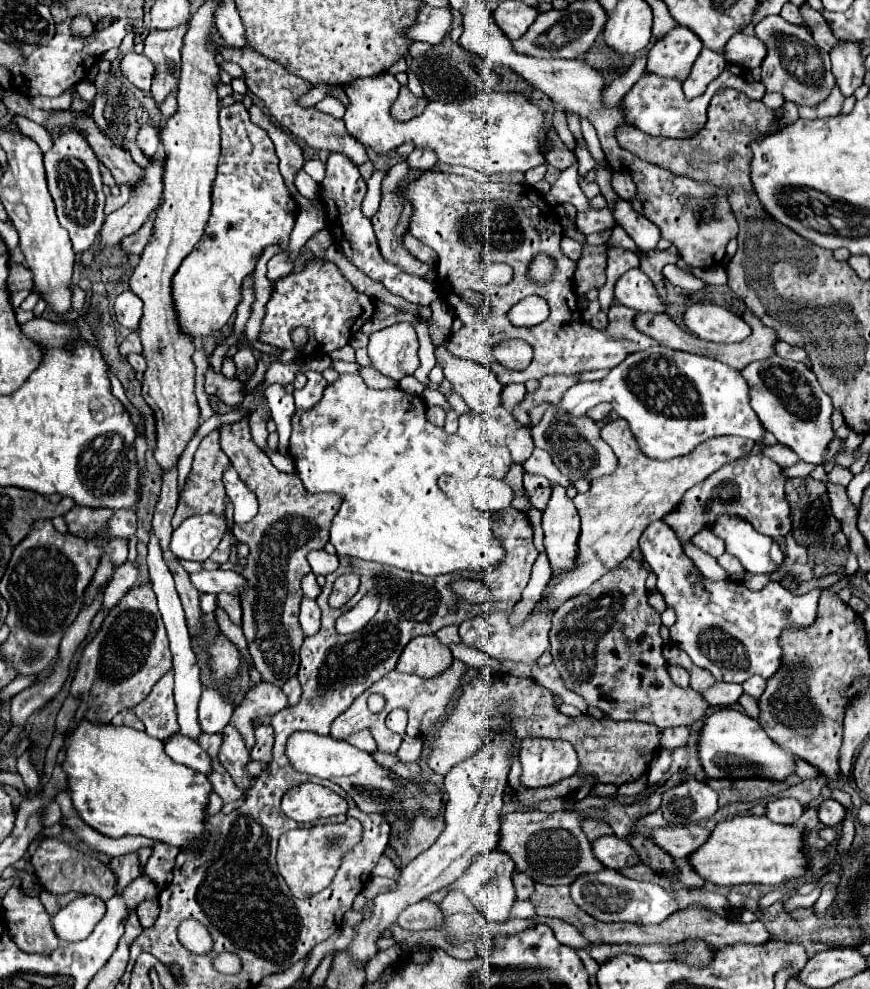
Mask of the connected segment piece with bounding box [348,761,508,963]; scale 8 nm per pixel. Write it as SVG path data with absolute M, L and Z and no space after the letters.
M472 761L472 765L464 765L458 763L456 767L452 767L446 773L446 793L448 793L448 803L446 803L446 811L444 811L444 819L446 819L446 829L442 831L442 835L438 837L438 841L424 851L422 855L418 855L414 861L410 861L404 869L402 875L396 883L396 891L386 891L386 893L378 893L374 899L374 915L370 919L364 919L358 927L358 935L354 937L354 941L348 945L348 951L352 953L352 959L358 963L368 963L376 953L376 939L380 937L380 933L384 929L388 929L398 913L406 907L412 905L424 897L428 897L430 893L436 893L440 889L450 887L470 865L470 861L478 855L478 853L486 853L496 849L498 845L498 831L500 831L500 809L502 809L502 797L504 797L504 789L508 783L508 765L476 765L476 761Z

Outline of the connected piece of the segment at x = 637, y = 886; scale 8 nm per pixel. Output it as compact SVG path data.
M604 869L598 873L586 873L578 877L570 885L572 899L576 905L600 921L620 921L620 923L636 923L636 925L656 925L664 921L678 909L678 901L666 889L654 883L634 881L620 875L614 869Z

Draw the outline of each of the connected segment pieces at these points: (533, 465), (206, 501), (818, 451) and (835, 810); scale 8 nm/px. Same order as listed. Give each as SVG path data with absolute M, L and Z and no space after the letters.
M538 447L534 449L534 453L530 455L530 459L528 459L522 467L524 467L526 473L540 473L540 475L544 475L544 477L550 479L550 481L558 479L558 475L560 475L560 471L558 471L556 465L552 463L550 455L548 455L546 451L538 449Z
M218 427L202 439L198 451L194 453L192 471L186 479L186 485L184 485L182 493L180 493L180 501L178 501L178 509L174 513L172 525L180 525L184 519L188 519L192 515L202 515L202 513L214 513L214 515L220 515L220 517L226 515L228 495L226 495L222 477L224 477L224 471L226 471L228 465L230 465L230 459L226 457L226 453L220 447L220 427Z
M772 355L764 361L752 361L740 371L740 375L750 387L750 405L766 431L774 433L780 443L794 449L802 461L814 465L824 463L824 451L834 439L830 425L834 407L830 397L820 389L820 383L810 367Z
M826 799L818 807L818 819L828 827L836 827L844 819L844 807L834 799Z

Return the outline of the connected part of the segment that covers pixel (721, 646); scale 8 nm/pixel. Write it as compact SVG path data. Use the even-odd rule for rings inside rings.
M654 521L646 527L646 531L640 537L640 551L644 561L658 575L658 591L664 597L666 607L676 611L676 623L670 627L672 643L678 649L686 651L688 655L694 655L694 665L708 669L718 681L742 683L750 675L762 675L764 679L768 679L780 667L780 647L778 647L780 631L786 625L796 627L810 625L816 617L816 603L820 597L820 589L812 589L806 595L792 595L776 581L770 581L762 591L750 591L742 581L706 579L698 571L694 561L684 555L676 533L672 533L672 527L668 527L664 521ZM784 609L790 609L790 613L786 615Z

